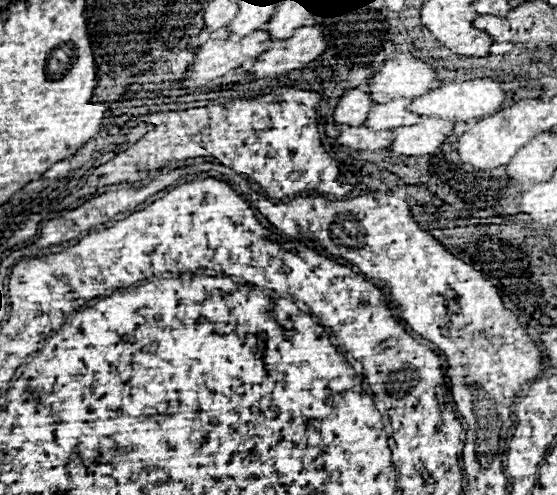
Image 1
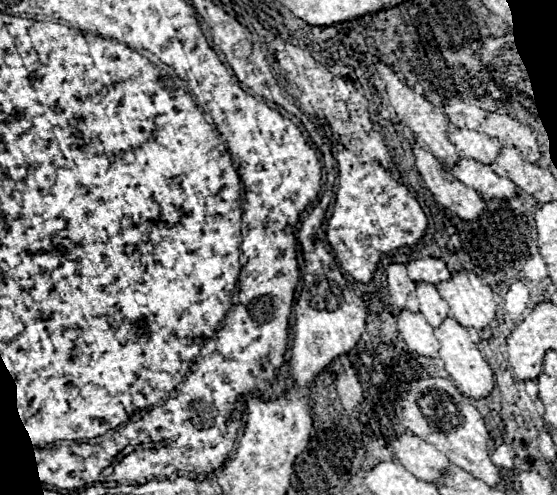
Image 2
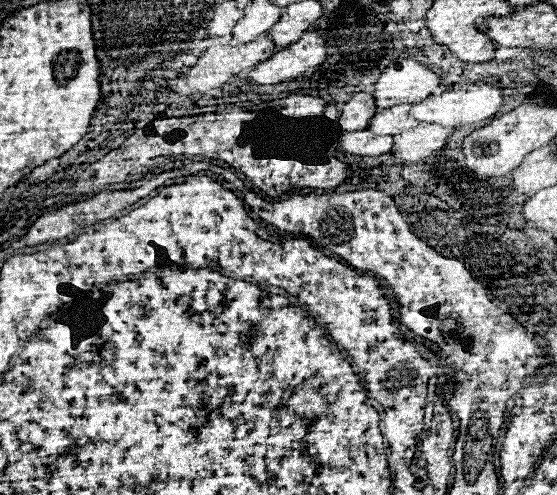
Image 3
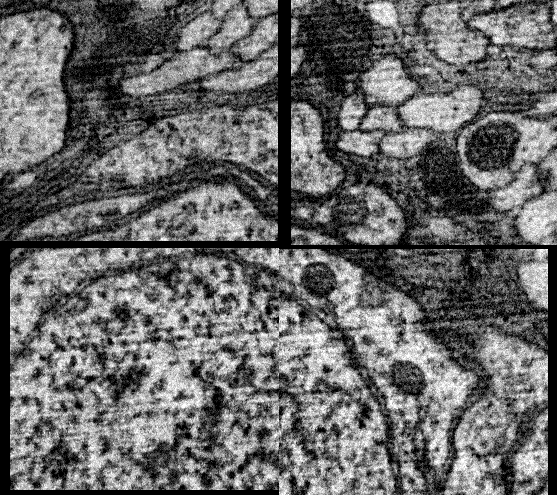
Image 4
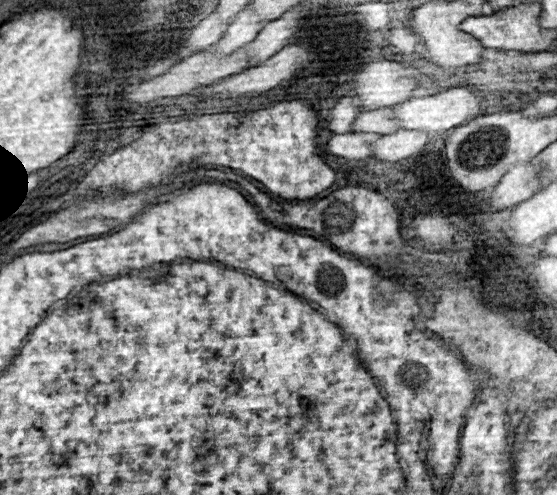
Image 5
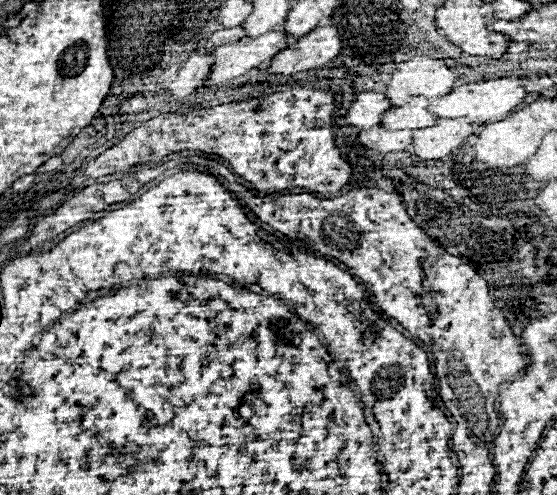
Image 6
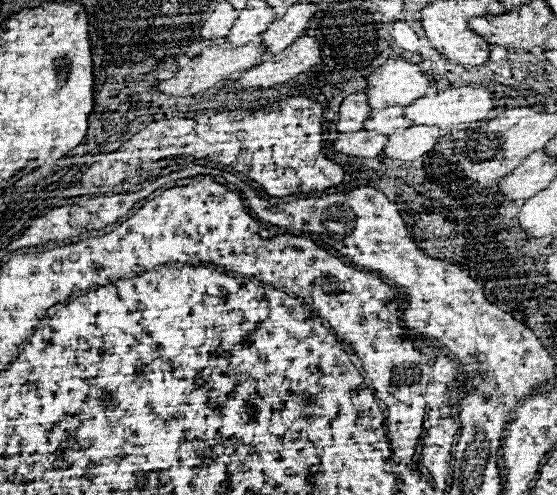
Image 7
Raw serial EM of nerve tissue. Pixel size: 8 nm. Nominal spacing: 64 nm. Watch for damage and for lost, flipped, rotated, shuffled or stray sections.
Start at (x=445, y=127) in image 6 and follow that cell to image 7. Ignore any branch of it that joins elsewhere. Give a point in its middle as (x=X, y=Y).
(x=409, y=145)

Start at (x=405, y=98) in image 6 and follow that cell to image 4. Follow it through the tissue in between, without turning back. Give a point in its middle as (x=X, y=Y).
(x=386, y=83)

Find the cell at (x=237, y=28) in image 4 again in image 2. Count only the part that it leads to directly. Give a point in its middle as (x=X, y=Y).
(x=473, y=145)

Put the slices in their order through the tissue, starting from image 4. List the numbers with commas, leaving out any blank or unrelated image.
4, 5, 2, 7, 3, 1, 6

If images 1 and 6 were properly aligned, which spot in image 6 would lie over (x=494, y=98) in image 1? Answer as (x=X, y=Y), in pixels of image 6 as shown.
(x=504, y=101)

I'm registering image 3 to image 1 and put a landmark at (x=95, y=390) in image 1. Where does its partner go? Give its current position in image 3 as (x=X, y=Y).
(x=85, y=387)

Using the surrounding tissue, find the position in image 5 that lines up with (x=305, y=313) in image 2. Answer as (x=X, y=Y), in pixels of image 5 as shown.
(x=349, y=243)

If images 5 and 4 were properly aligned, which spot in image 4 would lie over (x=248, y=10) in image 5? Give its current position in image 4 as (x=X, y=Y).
(x=247, y=3)

